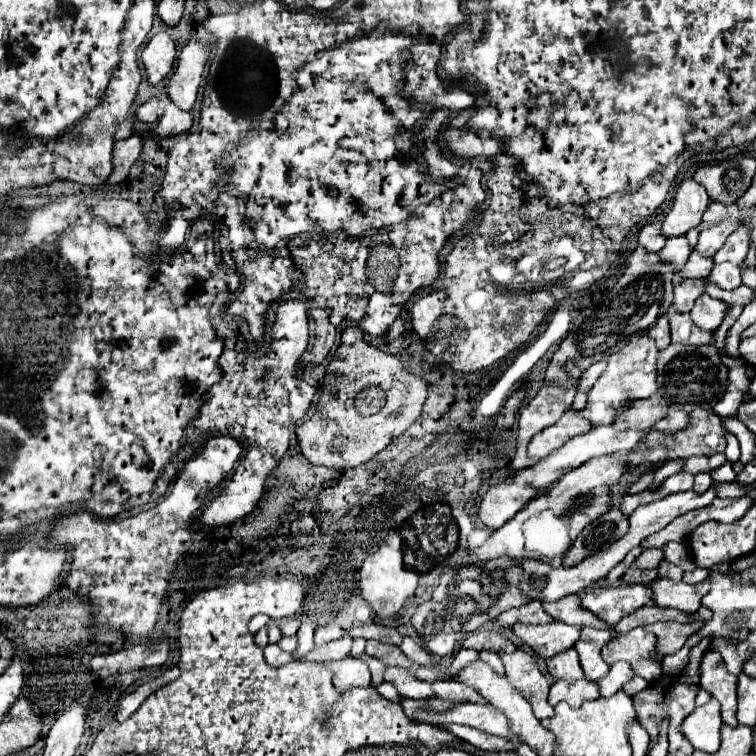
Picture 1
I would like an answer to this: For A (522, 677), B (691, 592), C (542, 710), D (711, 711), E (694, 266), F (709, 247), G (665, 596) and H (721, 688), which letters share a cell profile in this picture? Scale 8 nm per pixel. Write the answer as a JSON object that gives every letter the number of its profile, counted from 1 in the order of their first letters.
{"A":1,"B":2,"C":1,"D":3,"E":4,"F":5,"G":2,"H":6}

